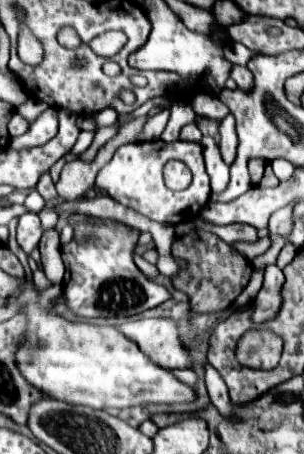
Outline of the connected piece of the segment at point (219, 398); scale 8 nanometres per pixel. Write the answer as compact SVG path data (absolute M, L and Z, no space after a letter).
M206 361L204 363L204 383L206 383L206 389L208 389L208 395L212 399L212 403L220 409L220 413L224 417L232 417L232 407L230 407L230 395L228 395L228 387L226 383L222 381L220 373Z

